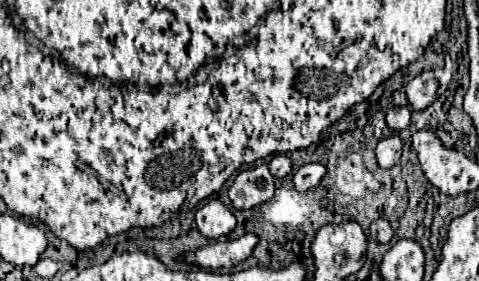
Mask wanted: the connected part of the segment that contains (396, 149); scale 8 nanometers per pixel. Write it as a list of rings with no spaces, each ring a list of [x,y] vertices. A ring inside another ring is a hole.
[[[397,134],[381,140],[375,148],[375,154],[377,154],[377,162],[381,168],[391,168],[395,164],[399,164],[401,160],[401,148],[403,148],[403,142]]]

